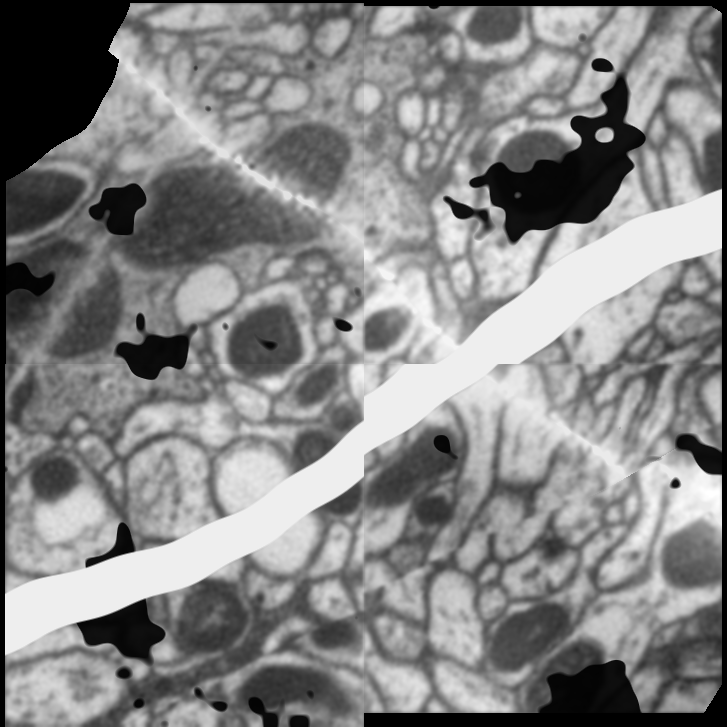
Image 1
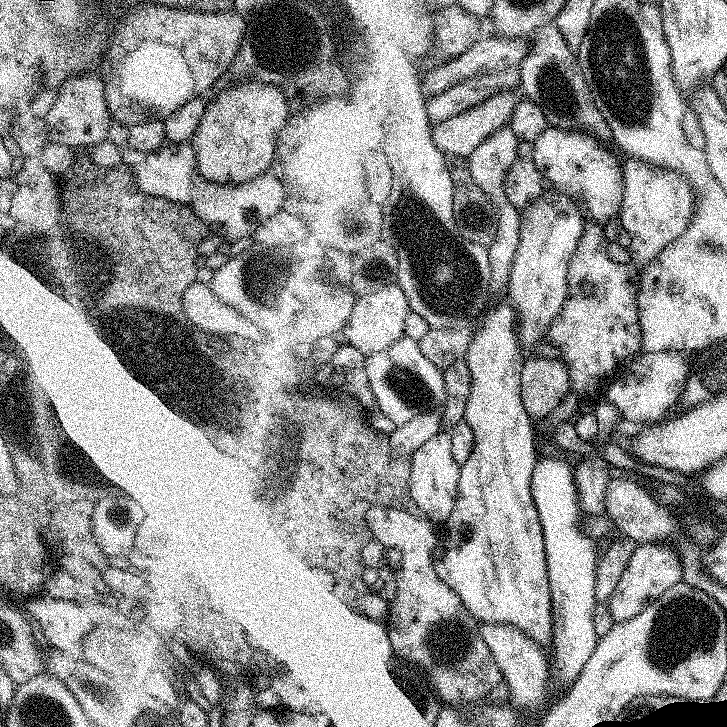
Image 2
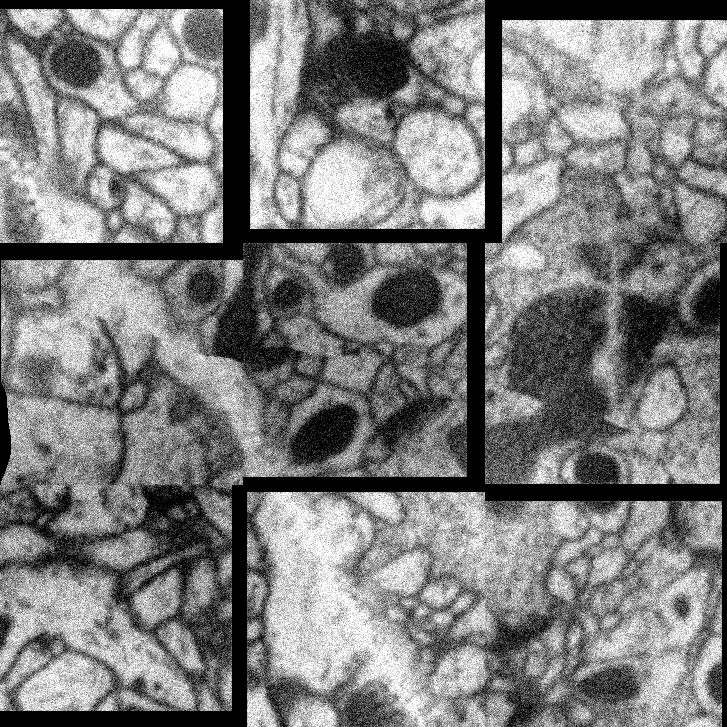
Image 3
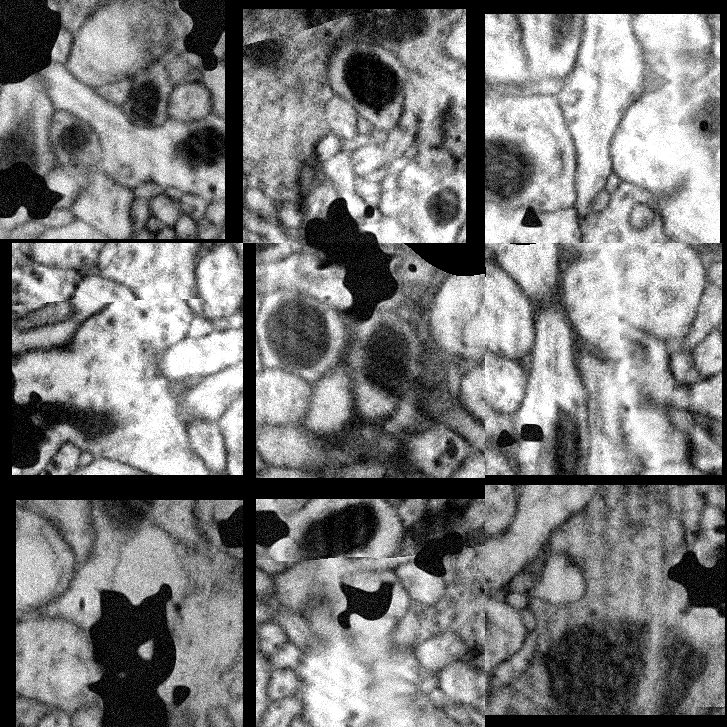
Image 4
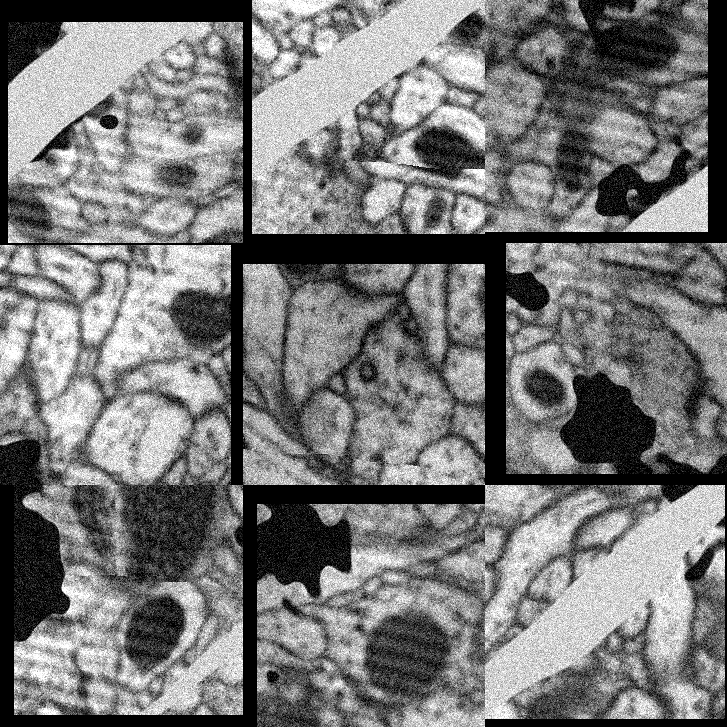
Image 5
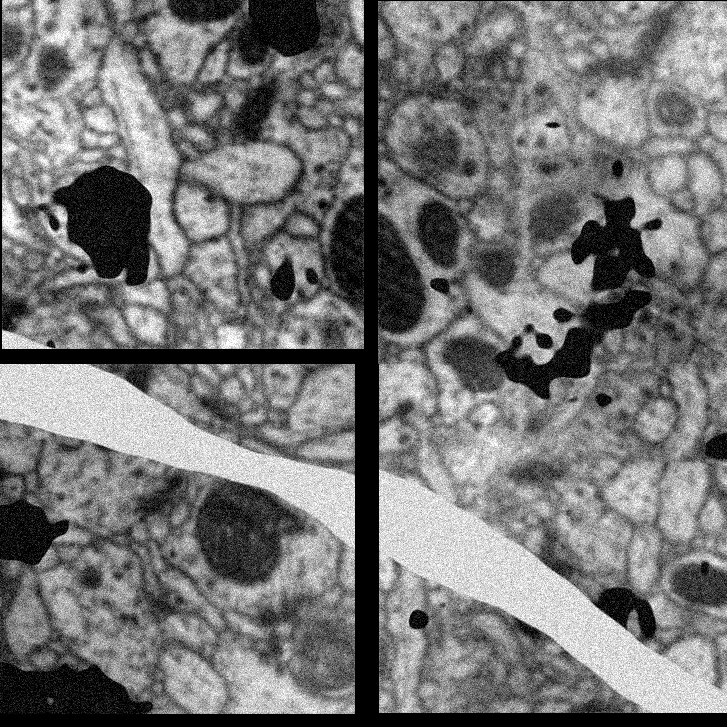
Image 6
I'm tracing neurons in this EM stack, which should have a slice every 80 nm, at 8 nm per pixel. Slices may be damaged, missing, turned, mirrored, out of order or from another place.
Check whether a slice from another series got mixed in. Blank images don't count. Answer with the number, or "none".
6

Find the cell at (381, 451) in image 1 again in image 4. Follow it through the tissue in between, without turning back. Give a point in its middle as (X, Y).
(104, 205)

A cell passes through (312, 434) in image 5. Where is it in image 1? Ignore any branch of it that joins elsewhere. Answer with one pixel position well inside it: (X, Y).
(565, 378)

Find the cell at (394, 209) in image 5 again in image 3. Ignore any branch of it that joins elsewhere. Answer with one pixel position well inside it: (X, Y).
(383, 506)

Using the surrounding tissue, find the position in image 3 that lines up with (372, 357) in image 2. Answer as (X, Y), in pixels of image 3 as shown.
(359, 388)

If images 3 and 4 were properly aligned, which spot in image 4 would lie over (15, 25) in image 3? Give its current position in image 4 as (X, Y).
(579, 330)

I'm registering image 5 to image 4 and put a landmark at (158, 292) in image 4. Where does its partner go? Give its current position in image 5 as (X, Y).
(395, 445)

